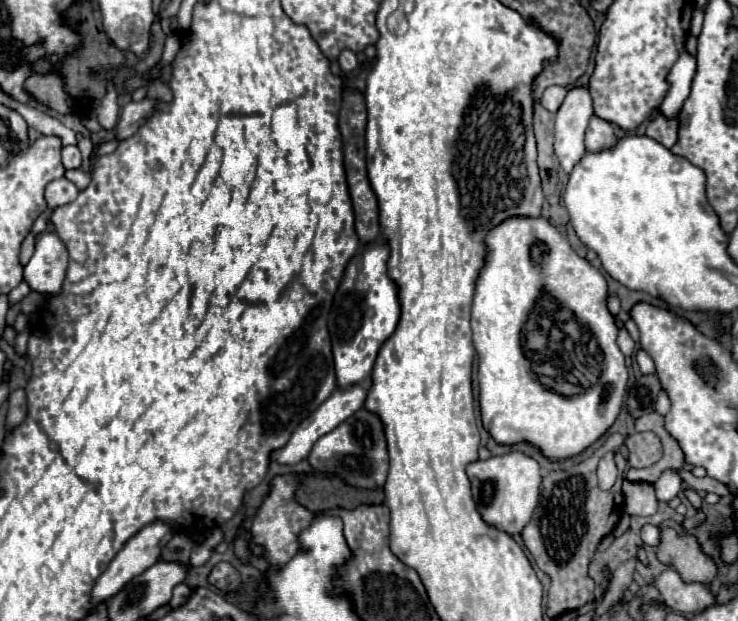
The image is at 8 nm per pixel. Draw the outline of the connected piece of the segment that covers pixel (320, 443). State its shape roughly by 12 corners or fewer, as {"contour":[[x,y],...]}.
{"contour":[[362,407],[314,443],[314,469],[350,485],[388,475],[382,419]]}

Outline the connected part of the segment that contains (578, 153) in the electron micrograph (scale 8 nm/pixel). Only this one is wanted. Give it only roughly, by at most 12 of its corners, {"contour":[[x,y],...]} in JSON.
{"contour":[[586,87],[556,113],[554,153],[566,173],[586,153],[592,117]]}

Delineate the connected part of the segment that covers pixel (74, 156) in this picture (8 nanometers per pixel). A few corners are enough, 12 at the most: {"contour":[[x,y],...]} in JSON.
{"contour":[[78,147],[62,149],[64,169],[78,169],[82,163]]}

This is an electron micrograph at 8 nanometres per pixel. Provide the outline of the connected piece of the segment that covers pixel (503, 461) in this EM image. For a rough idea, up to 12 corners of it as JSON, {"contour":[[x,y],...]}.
{"contour":[[520,451],[466,467],[482,517],[510,535],[540,497],[538,461]]}

